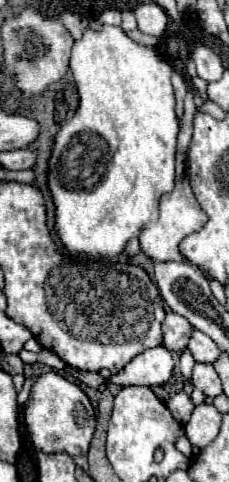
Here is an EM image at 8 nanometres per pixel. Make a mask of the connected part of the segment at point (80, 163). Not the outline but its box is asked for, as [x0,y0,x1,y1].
[48,26,178,258]

